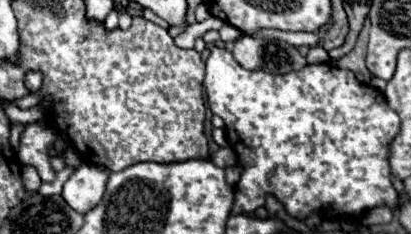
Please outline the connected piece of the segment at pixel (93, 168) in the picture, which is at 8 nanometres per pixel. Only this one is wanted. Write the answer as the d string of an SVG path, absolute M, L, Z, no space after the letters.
M83 163L67 179L67 183L63 187L63 199L75 211L87 213L101 201L101 197L105 193L107 177L109 177L109 173L105 167L99 167L93 163Z

